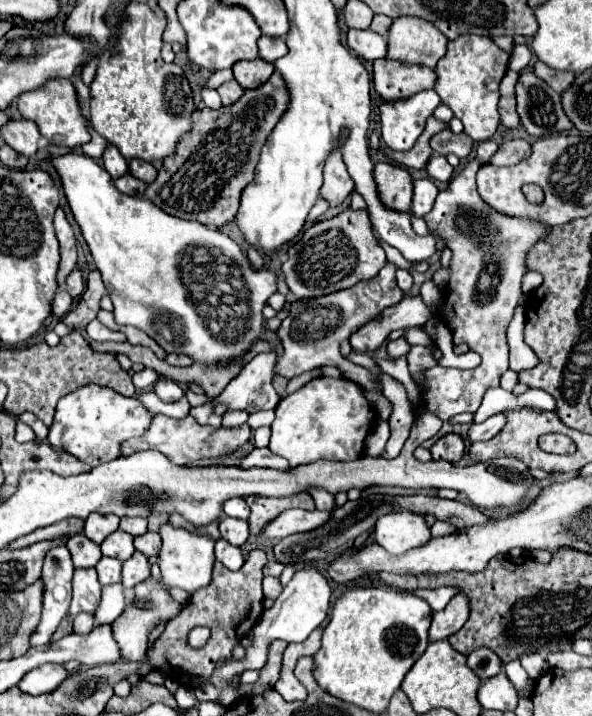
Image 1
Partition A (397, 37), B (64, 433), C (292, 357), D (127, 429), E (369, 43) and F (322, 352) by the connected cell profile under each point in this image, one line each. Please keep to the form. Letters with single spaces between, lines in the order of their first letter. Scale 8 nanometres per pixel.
A
B D
C F
E

